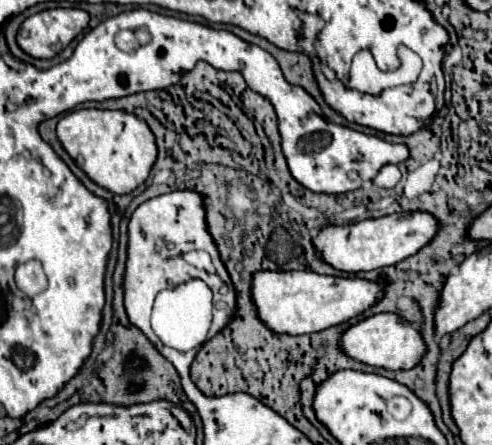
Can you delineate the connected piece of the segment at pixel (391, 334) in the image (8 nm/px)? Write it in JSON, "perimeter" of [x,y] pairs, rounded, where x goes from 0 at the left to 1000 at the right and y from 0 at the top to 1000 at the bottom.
{"perimeter":[[[760,706],[748,710],[715,733],[707,733],[691,751],[691,787],[711,800],[715,809],[785,827],[785,831],[825,831],[841,827],[858,796],[862,796],[862,769],[854,760],[854,746],[837,733],[829,733],[809,706]]]}

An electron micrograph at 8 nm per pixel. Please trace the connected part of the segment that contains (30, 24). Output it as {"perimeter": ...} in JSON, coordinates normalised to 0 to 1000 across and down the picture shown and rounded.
{"perimeter":[[[163,18],[89,22],[45,49],[33,94],[57,126],[98,135],[134,108],[179,58],[179,45]]]}

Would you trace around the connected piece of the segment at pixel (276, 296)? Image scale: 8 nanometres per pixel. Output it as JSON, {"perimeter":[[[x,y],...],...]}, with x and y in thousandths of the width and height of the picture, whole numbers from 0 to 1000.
{"perimeter":[[[528,607],[512,620],[508,674],[520,688],[524,719],[545,728],[545,742],[561,751],[634,751],[667,733],[703,724],[744,692],[752,692],[772,665],[776,643],[768,634],[748,634],[736,625],[687,625],[687,620],[650,620],[626,607],[614,611],[553,611]]]}

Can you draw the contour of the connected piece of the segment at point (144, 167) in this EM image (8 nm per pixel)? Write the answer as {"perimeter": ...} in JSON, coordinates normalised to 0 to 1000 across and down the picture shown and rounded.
{"perimeter":[[[179,243],[142,252],[114,279],[114,306],[150,360],[167,360],[171,391],[232,436],[260,436],[280,422],[317,364],[317,319],[301,279],[248,247]]]}

